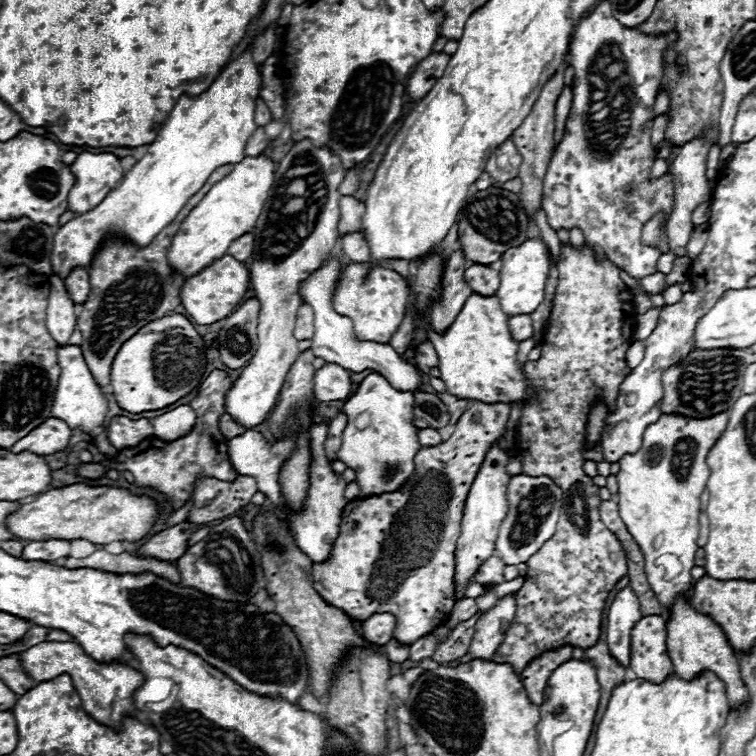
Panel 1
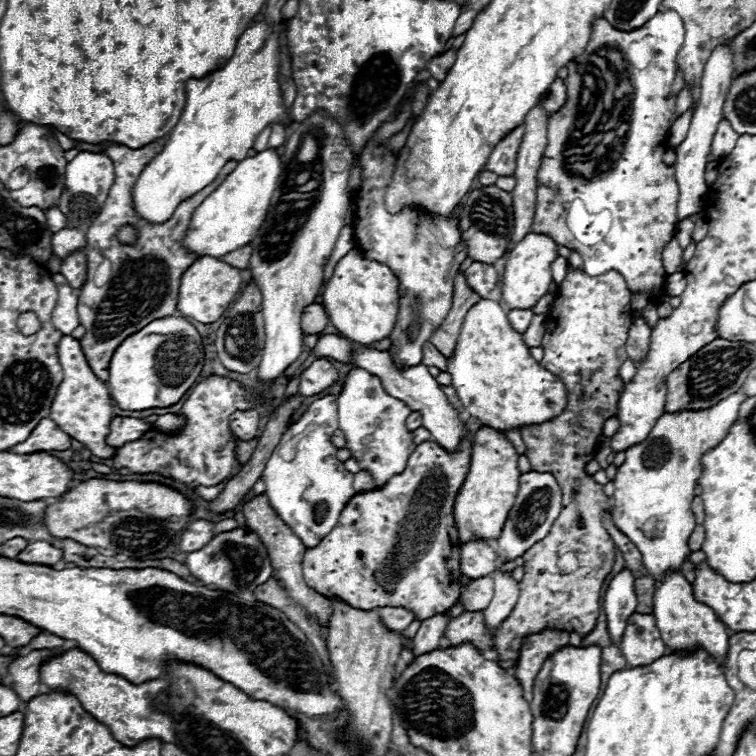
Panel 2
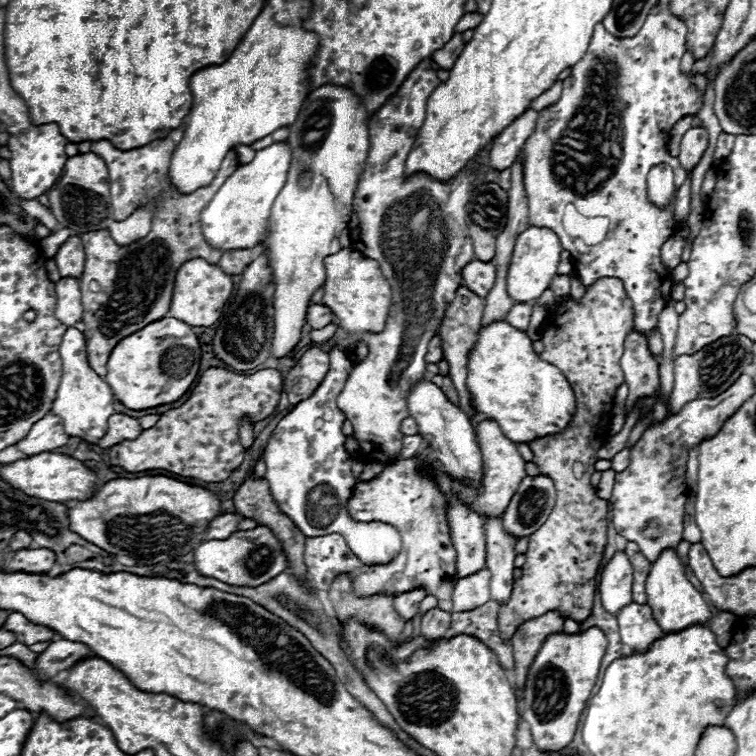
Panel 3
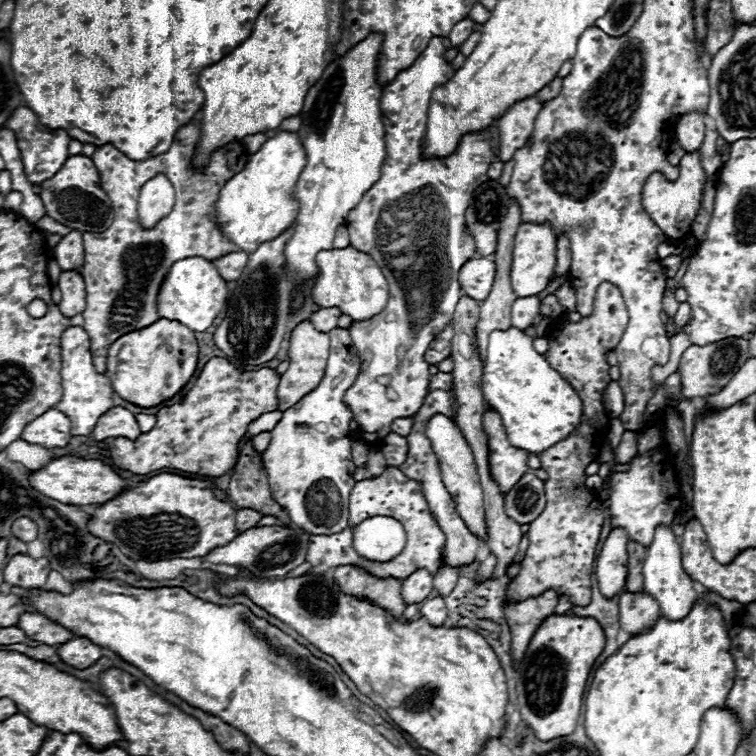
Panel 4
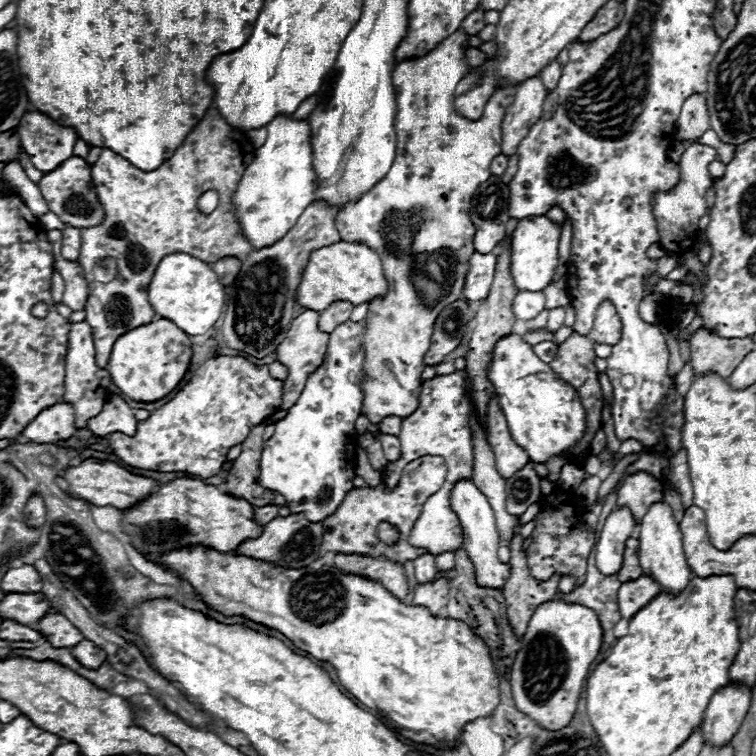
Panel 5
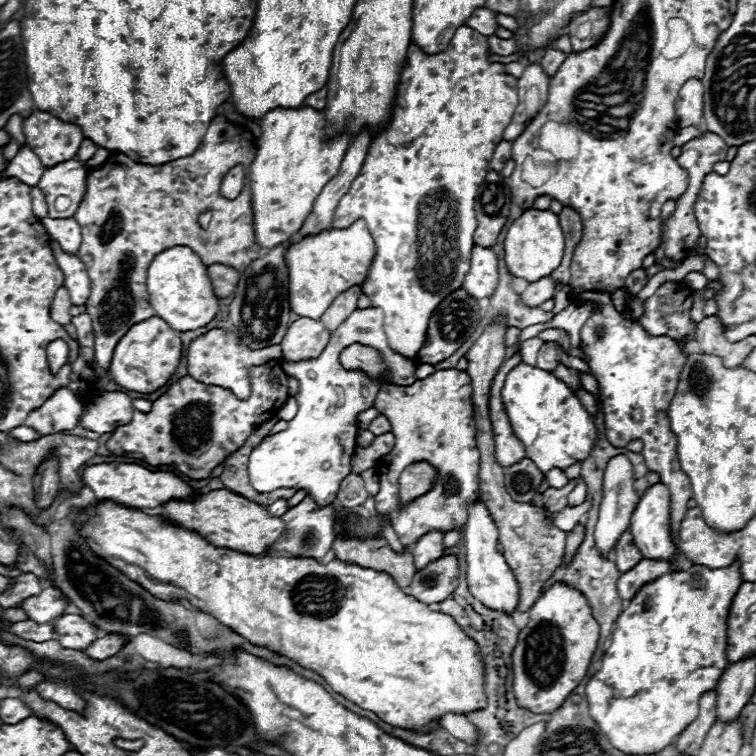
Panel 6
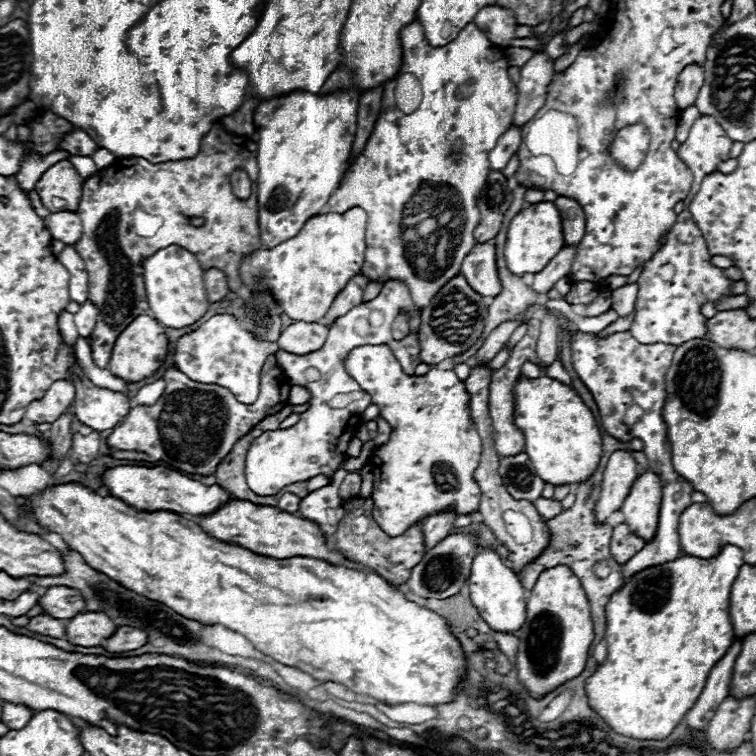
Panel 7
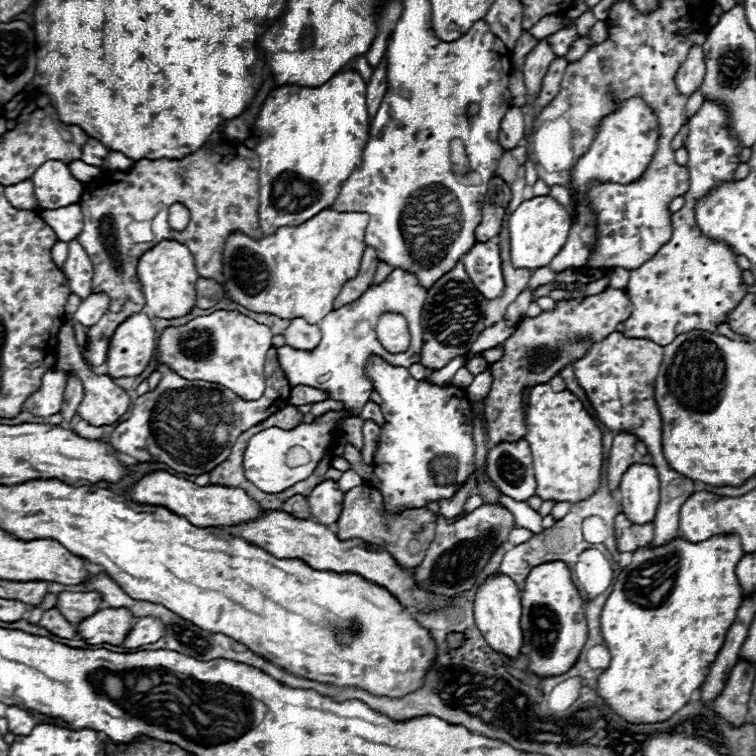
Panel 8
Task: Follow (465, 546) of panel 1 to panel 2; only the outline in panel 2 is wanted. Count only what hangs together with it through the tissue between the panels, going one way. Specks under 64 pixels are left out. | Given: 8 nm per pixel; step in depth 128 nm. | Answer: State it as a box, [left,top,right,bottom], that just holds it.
[454,426,520,544]

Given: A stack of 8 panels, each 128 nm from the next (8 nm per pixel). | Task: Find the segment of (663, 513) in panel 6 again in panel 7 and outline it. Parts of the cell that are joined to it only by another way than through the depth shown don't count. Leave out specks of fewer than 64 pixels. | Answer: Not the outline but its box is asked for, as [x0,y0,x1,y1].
[622,472,662,542]

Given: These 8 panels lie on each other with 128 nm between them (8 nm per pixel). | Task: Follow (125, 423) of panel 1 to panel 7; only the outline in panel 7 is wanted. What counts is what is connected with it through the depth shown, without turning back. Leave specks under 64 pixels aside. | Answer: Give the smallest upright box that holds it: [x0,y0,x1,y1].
[68,362,130,432]

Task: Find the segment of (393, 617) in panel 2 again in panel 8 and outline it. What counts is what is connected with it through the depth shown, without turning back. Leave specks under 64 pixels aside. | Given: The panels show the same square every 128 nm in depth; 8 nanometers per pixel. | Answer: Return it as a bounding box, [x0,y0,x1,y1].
[438,476,476,520]

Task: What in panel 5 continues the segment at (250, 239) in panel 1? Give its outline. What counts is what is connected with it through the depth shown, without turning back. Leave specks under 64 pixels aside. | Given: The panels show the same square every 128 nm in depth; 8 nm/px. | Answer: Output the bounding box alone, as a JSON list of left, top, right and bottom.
[212,256,242,286]

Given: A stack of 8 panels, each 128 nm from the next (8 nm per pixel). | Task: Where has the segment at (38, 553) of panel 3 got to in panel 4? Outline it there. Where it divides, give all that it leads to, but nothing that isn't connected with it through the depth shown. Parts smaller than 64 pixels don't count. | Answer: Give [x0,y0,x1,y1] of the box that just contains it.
[4,554,50,588]

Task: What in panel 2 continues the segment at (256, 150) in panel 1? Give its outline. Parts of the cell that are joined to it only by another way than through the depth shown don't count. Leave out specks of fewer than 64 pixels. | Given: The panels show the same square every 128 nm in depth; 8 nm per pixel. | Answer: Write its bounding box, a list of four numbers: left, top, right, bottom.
[268,124,288,148]

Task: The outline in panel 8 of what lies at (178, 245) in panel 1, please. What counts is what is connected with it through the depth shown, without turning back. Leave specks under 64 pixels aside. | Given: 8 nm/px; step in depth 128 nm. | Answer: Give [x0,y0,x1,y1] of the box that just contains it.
[252,70,368,236]

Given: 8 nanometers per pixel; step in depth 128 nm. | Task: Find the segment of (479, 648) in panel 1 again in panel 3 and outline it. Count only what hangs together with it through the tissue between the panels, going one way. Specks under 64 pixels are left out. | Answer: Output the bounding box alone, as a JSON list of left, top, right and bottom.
[486,520,516,604]

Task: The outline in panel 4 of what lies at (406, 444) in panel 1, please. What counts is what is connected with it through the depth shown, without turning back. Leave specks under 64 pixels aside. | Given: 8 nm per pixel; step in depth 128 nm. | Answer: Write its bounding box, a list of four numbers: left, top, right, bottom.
[344,38,498,444]

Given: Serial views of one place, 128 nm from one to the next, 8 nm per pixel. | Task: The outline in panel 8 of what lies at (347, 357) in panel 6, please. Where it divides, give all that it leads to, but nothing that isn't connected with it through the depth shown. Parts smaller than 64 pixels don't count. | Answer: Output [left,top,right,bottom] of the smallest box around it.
[364,354,476,514]

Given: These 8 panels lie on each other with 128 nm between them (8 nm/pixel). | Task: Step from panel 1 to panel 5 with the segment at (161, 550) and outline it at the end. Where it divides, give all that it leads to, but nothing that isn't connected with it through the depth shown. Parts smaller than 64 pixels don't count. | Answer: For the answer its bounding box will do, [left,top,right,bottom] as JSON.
[254,506,278,526]

